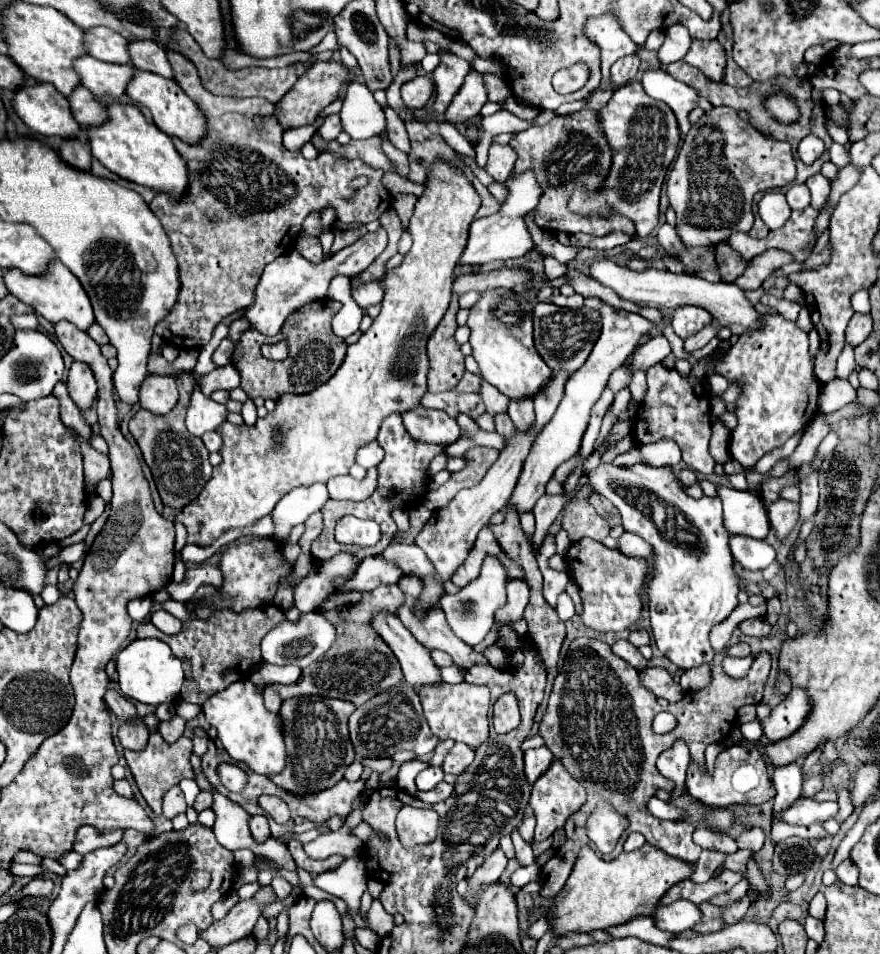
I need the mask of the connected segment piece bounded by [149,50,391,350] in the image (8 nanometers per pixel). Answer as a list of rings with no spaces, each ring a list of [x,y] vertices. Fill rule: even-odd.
[[[167,50],[167,58],[173,66],[177,84],[201,108],[209,124],[209,134],[205,140],[201,140],[201,144],[189,146],[179,138],[173,138],[177,152],[187,160],[189,166],[189,196],[175,202],[167,194],[157,194],[149,204],[171,240],[173,254],[179,262],[181,280],[179,302],[171,314],[157,324],[155,334],[161,336],[165,344],[173,344],[183,350],[203,348],[211,340],[213,328],[221,322],[221,318],[253,304],[257,280],[261,278],[265,264],[293,250],[301,224],[311,212],[333,208],[341,222],[367,224],[377,220],[391,206],[391,194],[381,184],[383,172],[369,168],[369,164],[361,164],[361,160],[341,160],[339,156],[333,156],[333,152],[321,152],[315,160],[305,160],[301,152],[283,148],[283,128],[277,124],[277,116],[273,112],[275,106],[269,100],[215,96],[203,88],[197,68],[185,56]],[[257,116],[263,118],[263,124],[255,124]],[[359,176],[367,176],[369,182],[367,186],[353,190],[351,180]]]

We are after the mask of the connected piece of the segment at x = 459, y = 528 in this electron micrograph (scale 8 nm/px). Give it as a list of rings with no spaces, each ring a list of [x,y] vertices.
[[[561,370],[553,372],[553,378],[549,380],[547,388],[535,400],[537,422],[535,422],[535,426],[529,432],[519,434],[513,428],[513,422],[511,422],[511,418],[507,414],[495,414],[495,418],[493,418],[495,420],[495,432],[509,440],[507,448],[499,454],[499,460],[489,468],[489,472],[485,474],[485,478],[477,486],[461,490],[445,508],[433,512],[431,520],[425,524],[425,528],[415,538],[415,544],[429,556],[431,564],[435,566],[435,574],[427,576],[423,580],[423,592],[421,592],[419,602],[417,602],[417,608],[421,612],[427,612],[429,608],[439,606],[439,600],[445,594],[445,582],[449,582],[453,572],[457,572],[457,568],[465,562],[465,556],[467,556],[469,548],[473,548],[479,530],[485,524],[489,524],[489,518],[495,512],[499,512],[499,510],[503,510],[507,506],[509,496],[513,494],[513,488],[517,484],[517,476],[521,472],[521,464],[525,462],[525,456],[529,454],[529,448],[531,448],[537,432],[551,420],[551,416],[553,416],[553,412],[557,408],[557,402],[563,396],[563,386],[565,386],[567,378],[569,378],[569,372],[561,372]]]

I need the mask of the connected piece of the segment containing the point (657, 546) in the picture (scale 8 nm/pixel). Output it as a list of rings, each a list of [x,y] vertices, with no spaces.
[[[599,464],[599,468],[589,472],[589,484],[613,502],[623,518],[623,528],[639,534],[653,548],[653,572],[647,584],[647,604],[657,648],[681,670],[710,663],[715,656],[709,639],[711,628],[727,620],[737,608],[739,592],[739,576],[733,568],[733,556],[729,552],[729,534],[723,526],[721,500],[707,496],[695,500],[685,494],[679,478],[675,478],[671,470],[639,464],[629,468]]]

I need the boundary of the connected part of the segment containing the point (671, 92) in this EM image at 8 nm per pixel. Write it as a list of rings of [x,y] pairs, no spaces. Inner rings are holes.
[[[655,68],[655,70],[645,70],[643,78],[641,78],[641,84],[645,88],[645,92],[655,98],[655,100],[661,100],[665,102],[675,118],[677,118],[677,126],[679,126],[679,132],[685,136],[691,128],[691,122],[689,122],[689,114],[695,110],[695,108],[701,108],[701,110],[710,110],[713,106],[710,102],[707,102],[703,96],[697,96],[697,92],[687,86],[685,82],[679,82],[675,80],[671,74],[667,74],[663,68]]]

